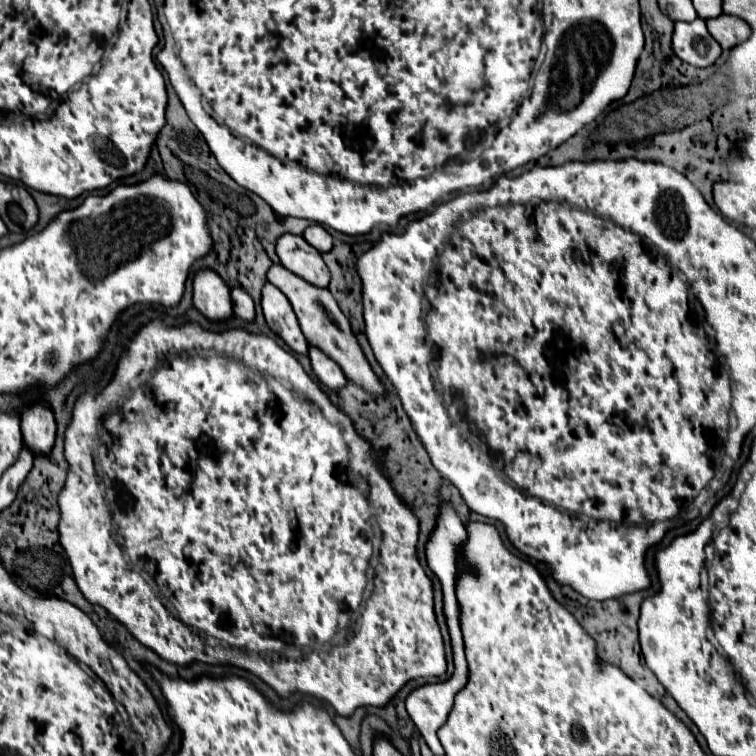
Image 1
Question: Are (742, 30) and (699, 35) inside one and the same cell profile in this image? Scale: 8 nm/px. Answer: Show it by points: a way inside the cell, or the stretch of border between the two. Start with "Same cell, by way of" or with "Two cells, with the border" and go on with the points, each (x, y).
Two cells, with the border (706, 21), (707, 28), (709, 29), (711, 36), (713, 36), (713, 38), (715, 38), (715, 40), (717, 40), (717, 42), (721, 45), (722, 51)

